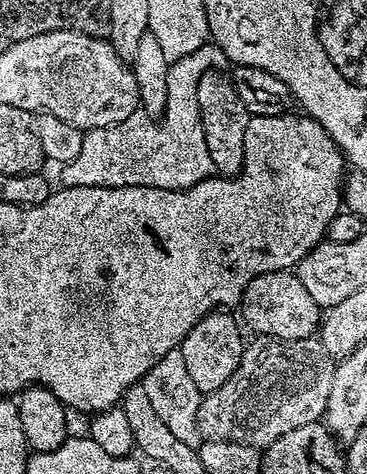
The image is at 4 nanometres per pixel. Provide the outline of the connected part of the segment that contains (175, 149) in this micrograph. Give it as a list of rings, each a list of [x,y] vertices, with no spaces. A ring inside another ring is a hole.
[[[208,44],[197,48],[189,56],[170,63],[168,68],[168,102],[158,120],[148,120],[139,116],[128,118],[126,122],[109,128],[93,128],[84,133],[81,140],[81,152],[77,157],[62,163],[59,174],[63,186],[152,186],[166,190],[188,190],[196,182],[203,182],[216,173],[213,156],[209,156],[209,144],[205,144],[205,132],[199,115],[197,86],[201,76],[212,73],[224,65],[225,59],[221,48]]]

